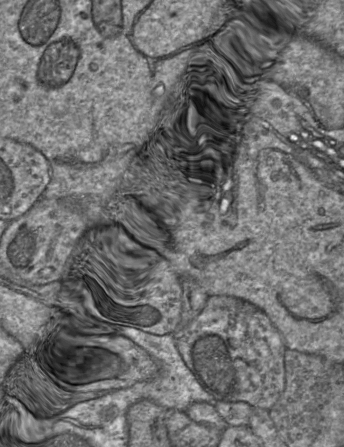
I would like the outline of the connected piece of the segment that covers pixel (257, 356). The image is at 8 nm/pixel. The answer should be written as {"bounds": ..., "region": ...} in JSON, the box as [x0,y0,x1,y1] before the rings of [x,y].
{"bounds":[173,296,287,410],"region":[[[208,296],[197,316],[173,335],[184,363],[216,401],[242,401],[269,410],[283,392],[287,348],[279,331],[256,306],[230,296]]]}

